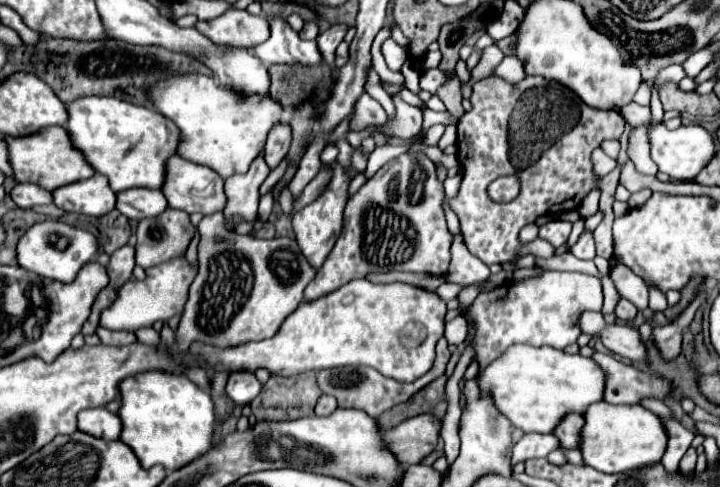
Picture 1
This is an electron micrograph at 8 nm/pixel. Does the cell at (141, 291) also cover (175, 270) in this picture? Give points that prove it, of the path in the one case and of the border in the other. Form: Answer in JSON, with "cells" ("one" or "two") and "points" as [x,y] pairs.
{"cells":"one","points":[[149,299]]}

